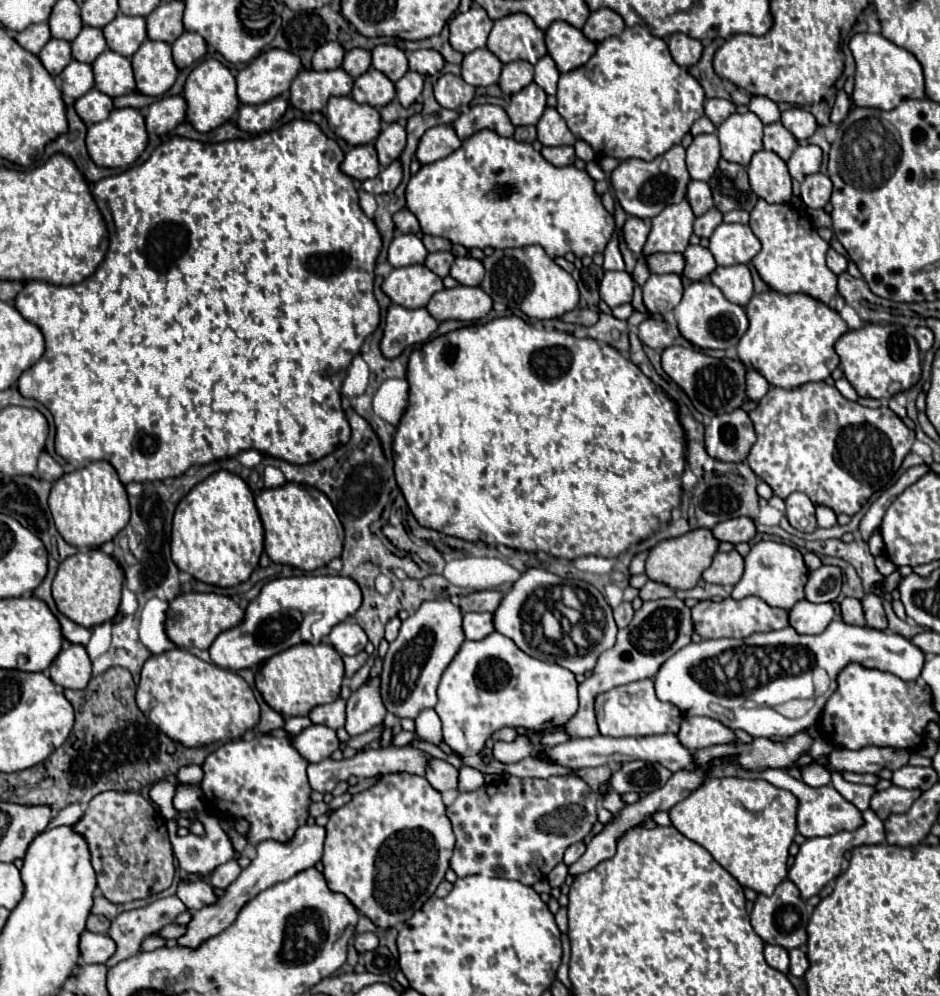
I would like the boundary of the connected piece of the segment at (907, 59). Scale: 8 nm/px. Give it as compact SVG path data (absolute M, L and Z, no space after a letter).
M858 33L850 41L850 51L856 61L856 85L854 85L854 105L856 107L872 107L882 111L892 111L896 105L900 105L904 99L924 99L924 75L922 65L918 59L888 41L882 35L874 33Z

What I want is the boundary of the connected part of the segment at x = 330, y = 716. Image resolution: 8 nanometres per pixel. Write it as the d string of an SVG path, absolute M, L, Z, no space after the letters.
M336 699L334 703L314 707L308 717L316 725L326 723L332 729L340 729L340 727L344 727L344 707L346 707L346 701L344 699Z

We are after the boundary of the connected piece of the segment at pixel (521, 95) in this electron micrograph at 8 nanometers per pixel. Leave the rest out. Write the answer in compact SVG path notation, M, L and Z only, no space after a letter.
M530 83L522 91L512 95L512 101L506 109L510 121L520 125L536 125L546 109L546 93L536 83Z

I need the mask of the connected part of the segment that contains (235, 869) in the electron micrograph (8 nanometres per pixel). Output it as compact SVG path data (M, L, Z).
M232 859L232 861L228 861L228 863L220 865L220 867L210 875L210 883L212 883L212 887L226 889L232 881L236 881L236 879L238 879L240 871L242 871L242 867L238 865L238 861L234 861L234 859Z

